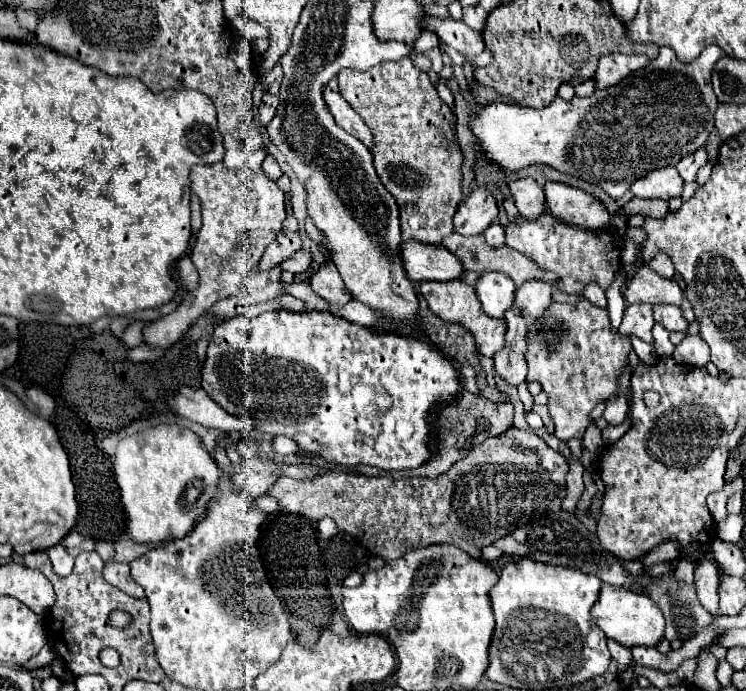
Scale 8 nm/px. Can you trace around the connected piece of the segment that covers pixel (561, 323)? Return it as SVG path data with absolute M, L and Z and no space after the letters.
M586 299L578 305L554 303L544 313L544 319L530 327L526 351L528 381L540 381L548 393L548 409L558 439L582 439L586 427L592 423L590 413L596 403L608 401L616 393L616 379L628 361L630 349L628 337L612 335L608 311L592 307Z

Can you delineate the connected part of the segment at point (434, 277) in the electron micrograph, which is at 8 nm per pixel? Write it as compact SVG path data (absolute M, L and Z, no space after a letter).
M416 239L402 241L400 257L412 281L452 281L464 269L446 247L428 247L428 243L416 243Z

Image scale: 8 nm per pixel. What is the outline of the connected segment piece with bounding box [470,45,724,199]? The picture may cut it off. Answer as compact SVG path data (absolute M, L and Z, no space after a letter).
M708 45L692 63L680 63L670 47L662 47L660 55L646 67L630 73L618 85L594 91L590 97L574 97L572 101L556 97L542 109L498 101L484 107L484 111L470 119L470 127L476 133L478 145L484 149L486 157L504 169L518 171L532 163L546 163L562 173L570 173L602 187L616 199L622 197L636 179L644 177L644 173L676 165L682 157L704 147L708 135L714 131L712 119L718 107L710 73L720 57L724 57L724 49Z

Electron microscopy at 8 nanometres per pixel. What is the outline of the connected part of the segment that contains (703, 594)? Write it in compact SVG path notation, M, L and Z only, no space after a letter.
M700 559L698 561L700 569L694 571L696 575L696 583L698 583L698 599L700 603L704 603L704 607L714 615L722 615L720 613L720 605L718 605L718 571L714 567L714 563L710 563L708 559Z

